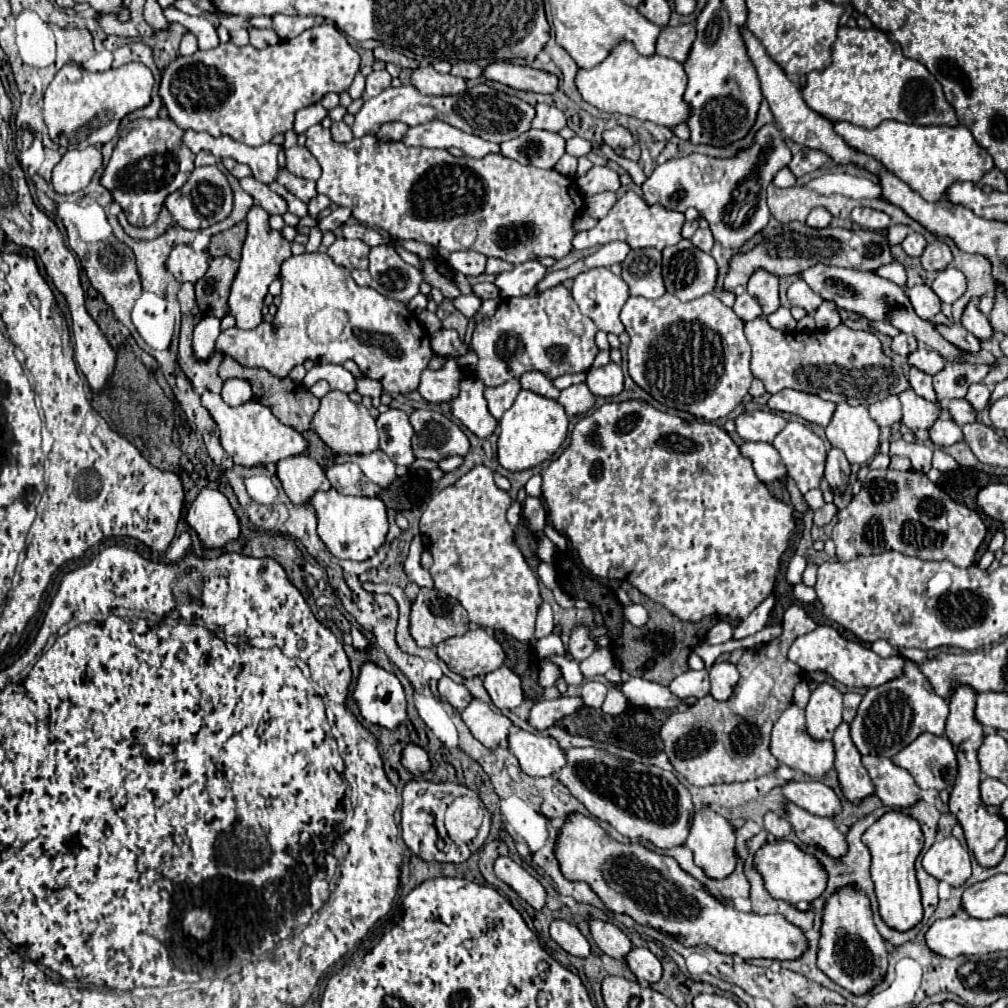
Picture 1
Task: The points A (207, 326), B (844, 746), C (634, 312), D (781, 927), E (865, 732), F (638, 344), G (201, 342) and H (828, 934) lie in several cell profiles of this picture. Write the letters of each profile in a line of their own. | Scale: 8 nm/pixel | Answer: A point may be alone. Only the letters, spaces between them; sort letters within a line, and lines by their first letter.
A G
B
C F
D
E
H

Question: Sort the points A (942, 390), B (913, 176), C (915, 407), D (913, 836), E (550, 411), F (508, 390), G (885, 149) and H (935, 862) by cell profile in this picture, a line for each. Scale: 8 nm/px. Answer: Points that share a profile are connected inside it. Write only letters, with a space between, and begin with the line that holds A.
A
B G
C
D
E
F
H

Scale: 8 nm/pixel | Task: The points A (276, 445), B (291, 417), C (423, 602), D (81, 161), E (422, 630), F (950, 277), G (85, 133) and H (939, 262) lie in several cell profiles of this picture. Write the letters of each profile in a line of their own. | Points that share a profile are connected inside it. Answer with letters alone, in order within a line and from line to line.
A
B
C E
D
F
G
H

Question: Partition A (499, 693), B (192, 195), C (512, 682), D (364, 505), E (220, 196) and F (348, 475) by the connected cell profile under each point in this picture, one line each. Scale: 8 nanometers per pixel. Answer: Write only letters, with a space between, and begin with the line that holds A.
A C
B E
D
F

